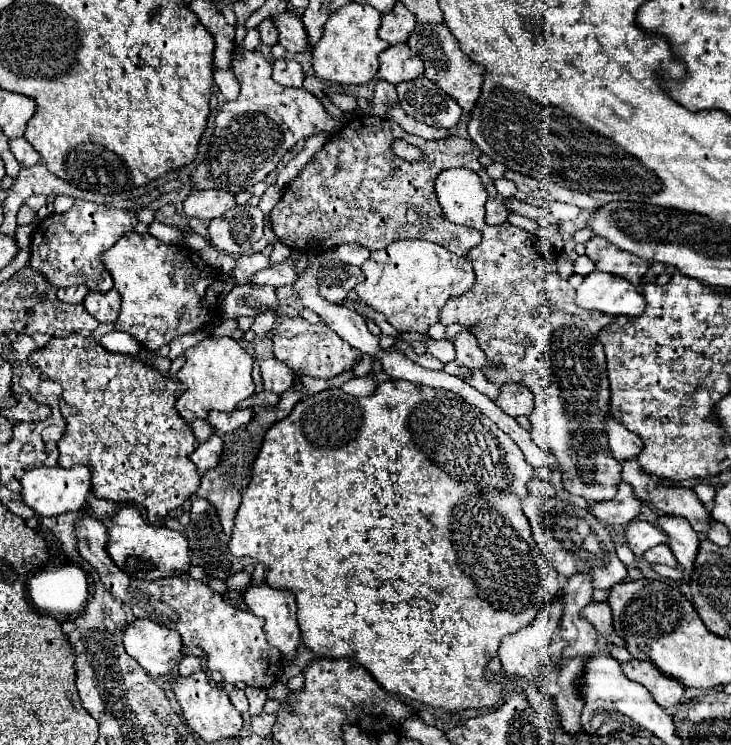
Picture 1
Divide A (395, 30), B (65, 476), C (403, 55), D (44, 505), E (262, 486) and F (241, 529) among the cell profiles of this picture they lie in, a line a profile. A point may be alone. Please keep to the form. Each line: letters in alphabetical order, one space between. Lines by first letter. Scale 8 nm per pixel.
A
B D
C
E F

